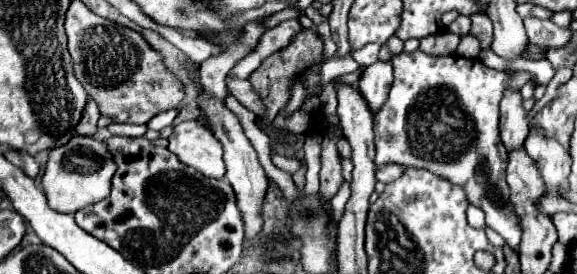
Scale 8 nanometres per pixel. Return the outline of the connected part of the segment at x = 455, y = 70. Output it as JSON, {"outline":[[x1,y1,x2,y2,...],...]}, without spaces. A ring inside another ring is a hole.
{"outline":[[416,50,416,52,402,52,400,56,394,56,394,82,392,82,392,88,390,88,390,94,388,94,388,100,384,102,384,106,374,114,374,136,376,136,376,166,386,166,386,164,400,164,400,166,412,166,412,168,424,168,424,170,430,170,432,174,440,176,440,178,446,178,458,186,464,188,466,192,466,198,470,204,478,206,484,210,486,214,486,226,492,228,494,232,498,232,506,244,518,254,520,252,520,238,522,238,522,230,520,230,520,218,516,218,516,212,514,212,514,206,510,204,510,190,508,190,508,184,506,184,506,148,504,144,500,142,500,130,498,130,498,120,500,120,500,100,502,100,502,92,504,92,504,80,506,80,506,74,500,72,500,70,494,70,494,68,488,68,486,64,482,64,480,60,470,60,470,58,462,58,462,56,428,56,424,54,422,50]]}

